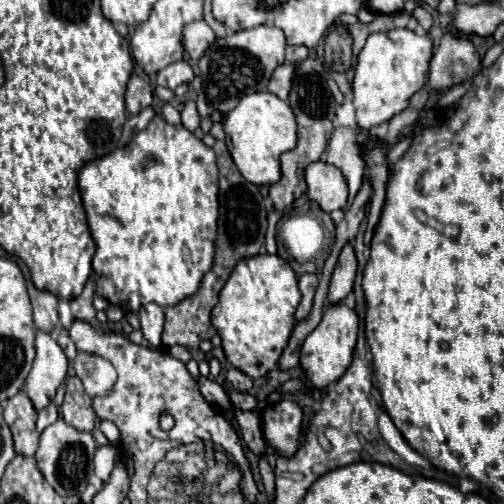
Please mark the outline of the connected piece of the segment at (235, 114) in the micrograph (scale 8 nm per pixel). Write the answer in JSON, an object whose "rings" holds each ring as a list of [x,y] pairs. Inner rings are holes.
{"rings":[[[270,92],[244,96],[240,104],[224,116],[224,130],[232,142],[230,154],[238,172],[252,184],[264,186],[280,180],[280,154],[296,146],[296,120],[292,108]]]}

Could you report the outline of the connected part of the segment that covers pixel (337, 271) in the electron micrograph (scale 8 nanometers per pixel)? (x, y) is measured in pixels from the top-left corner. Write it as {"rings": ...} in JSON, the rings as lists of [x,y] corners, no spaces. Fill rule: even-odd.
{"rings":[[[346,244],[340,252],[338,264],[334,268],[332,274],[332,282],[330,282],[330,290],[328,290],[328,302],[330,304],[342,304],[344,298],[352,292],[352,284],[354,284],[354,276],[356,276],[356,256],[350,244]]]}

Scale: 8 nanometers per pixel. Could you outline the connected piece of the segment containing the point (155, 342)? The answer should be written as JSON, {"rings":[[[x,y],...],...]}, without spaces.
{"rings":[[[150,302],[144,304],[138,312],[140,316],[140,324],[142,324],[142,334],[144,338],[152,344],[152,346],[162,346],[160,342],[160,334],[162,334],[162,326],[164,326],[164,308]]]}

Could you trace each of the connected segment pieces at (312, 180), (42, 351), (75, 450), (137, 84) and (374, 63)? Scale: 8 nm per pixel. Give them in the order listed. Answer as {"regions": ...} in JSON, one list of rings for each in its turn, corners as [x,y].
{"regions":[[[[318,160],[308,164],[304,176],[308,184],[308,198],[318,202],[324,212],[332,212],[346,206],[348,186],[336,166]]],[[[36,334],[36,358],[26,378],[26,392],[34,408],[44,410],[64,382],[68,372],[68,358],[50,334]]],[[[58,418],[52,426],[48,426],[40,436],[40,446],[36,450],[36,464],[42,472],[44,480],[60,494],[60,496],[74,496],[82,494],[88,484],[88,472],[92,468],[92,456],[96,450],[96,442],[90,432],[80,432],[68,426],[62,418]]],[[[132,74],[126,88],[126,110],[128,114],[138,114],[142,108],[152,104],[154,90],[148,84],[148,80],[140,78],[138,74]]],[[[394,28],[386,34],[370,34],[358,54],[356,74],[352,82],[356,122],[362,130],[370,130],[388,122],[394,114],[408,106],[408,100],[426,84],[426,72],[432,58],[432,40],[412,30]]]]}

